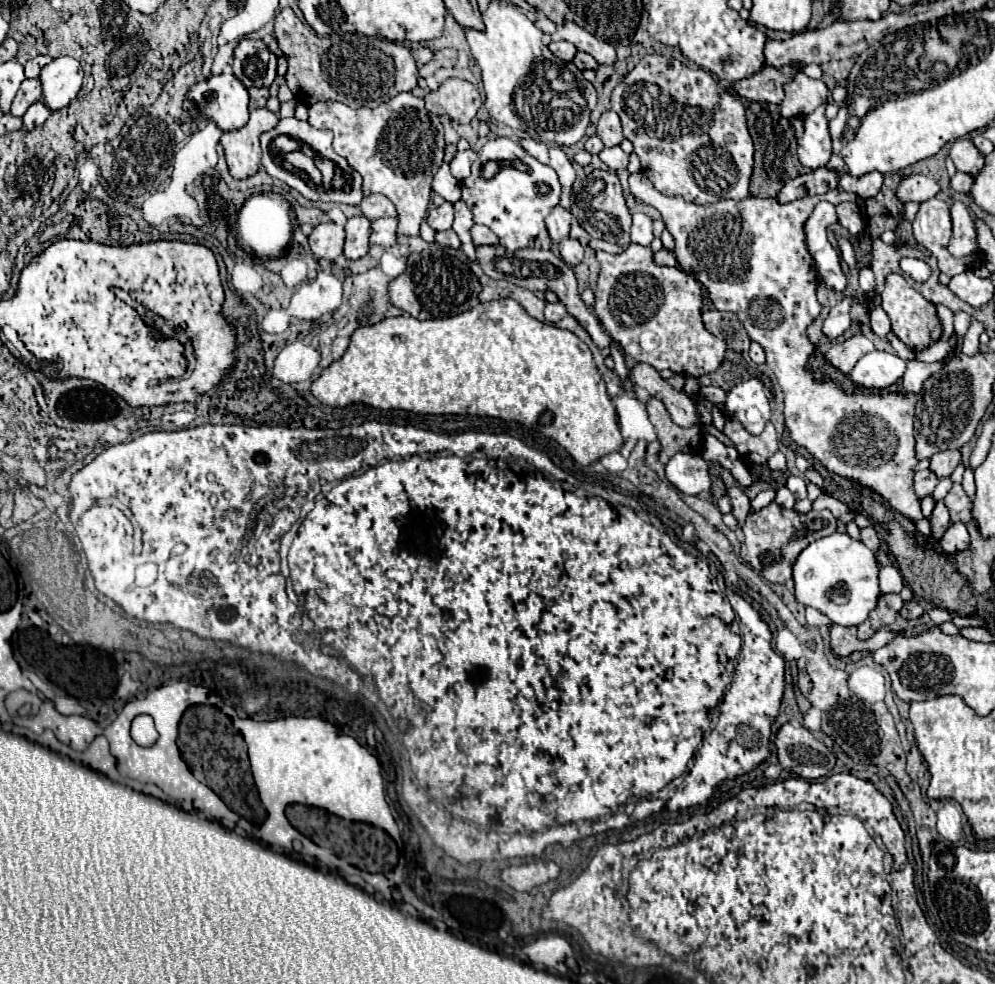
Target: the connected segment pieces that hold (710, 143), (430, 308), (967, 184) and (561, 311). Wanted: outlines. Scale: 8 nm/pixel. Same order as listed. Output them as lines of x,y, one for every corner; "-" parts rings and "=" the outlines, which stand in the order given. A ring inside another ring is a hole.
647,54
645,58
639,60
639,64
623,78
623,82
619,82
611,94
611,104
613,104
613,110
619,114
621,118
621,124
623,124
623,134
627,140
633,142
635,146
635,152
641,160
641,168
643,172
649,176
649,180
653,182
653,186
665,194
665,196
683,196
685,200
689,202
695,202
695,204
709,204
709,202
717,202
717,200
723,200
723,198
733,198
733,200
743,200
749,196
749,178
751,178
751,172
753,172
753,140
751,140
751,134
749,134
749,128
747,128
747,118
745,118
745,106
741,102
741,98
737,98
737,94
729,94
721,82
709,74
707,70
701,70
697,66
685,66
683,62
679,62
677,58
671,58
671,56
661,56
661,54
=
431,246
419,254
411,254
407,260
407,270
389,284
391,302
403,312
417,320
429,318
449,318
471,310
479,304
479,294
483,286
471,268
459,258
447,254
439,246
=
957,172
953,178
951,178
951,188
957,190
957,192
969,192
973,186
973,178
969,174
963,174
963,172
=
545,302
545,320
557,324
567,314
563,302

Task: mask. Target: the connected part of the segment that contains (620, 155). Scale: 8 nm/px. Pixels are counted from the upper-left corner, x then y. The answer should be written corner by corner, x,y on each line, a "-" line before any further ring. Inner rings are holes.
613,146
613,148
603,148
599,158
611,168
611,170
619,170
619,168
627,168
627,154
621,150
621,146

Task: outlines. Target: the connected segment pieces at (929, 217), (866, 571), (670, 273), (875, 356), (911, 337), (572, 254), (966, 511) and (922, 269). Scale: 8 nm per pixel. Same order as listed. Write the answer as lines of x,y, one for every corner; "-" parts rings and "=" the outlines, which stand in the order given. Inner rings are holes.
939,196
921,204
917,218
913,220
913,234
915,240
939,260
939,270
947,276
961,274
979,264
977,254
969,254
969,258
953,258
949,254
947,246
951,238
951,214
947,202
=
841,532
809,544
793,564
793,580
795,596
801,604
823,612
832,623
845,627
863,624
869,612
875,610
877,598
881,596
879,562
875,554
861,540
853,540
849,534
-
837,588
843,590
843,600
831,600
831,594
=
629,244
617,256
607,252
597,252
597,260
601,264
601,272
595,288
593,308
603,328
609,332
609,336
621,346
621,350
627,356
631,356
635,362
647,362
659,372
669,368
685,378
689,376
699,378
703,374
715,372
721,366
727,346
721,338
705,330
701,320
701,306
703,306
701,286
691,274
685,274
679,268
667,268
655,264
651,248
637,244
=
873,350
865,354
849,372
851,380
863,388
887,388
905,372
905,362
891,352
=
889,276
885,282
885,290
881,292
883,298
883,308
889,314
889,320
893,322
893,332
897,334
897,338
909,346
915,352
925,350
927,346
935,344
941,338
941,320
937,316
937,308
933,302
925,300
921,292
917,292
915,288
911,288
905,278
901,276
=
565,238
561,244
559,244
559,252
561,252
561,258
567,262
567,264
579,264
583,260
583,246
579,244
579,240
575,238
=
953,484
953,488
949,490
949,494
943,500
949,508
951,514
951,522
963,522
967,524
971,520
971,510
973,510
973,502
969,500
969,496
965,494
961,484
=
903,258
901,270
909,274
915,282
925,282
931,276
931,268
923,260
917,260
917,258

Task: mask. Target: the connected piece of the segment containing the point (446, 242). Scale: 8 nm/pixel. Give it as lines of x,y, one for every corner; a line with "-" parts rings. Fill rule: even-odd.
443,230
443,232
435,232
435,242
443,244
443,246
451,246
451,248
459,248
459,238
453,230

